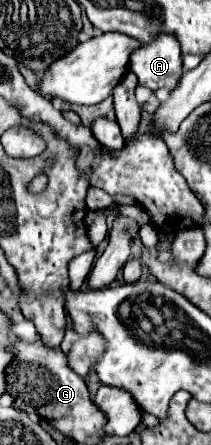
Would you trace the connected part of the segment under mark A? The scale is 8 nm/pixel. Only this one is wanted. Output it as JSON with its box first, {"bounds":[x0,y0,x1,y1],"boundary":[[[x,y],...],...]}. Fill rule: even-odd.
{"bounds":[130,35,182,91],"boundary":[[[156,35],[150,43],[132,51],[130,71],[136,73],[140,85],[152,91],[160,87],[174,89],[182,75],[180,43],[176,43],[174,35]]]}

